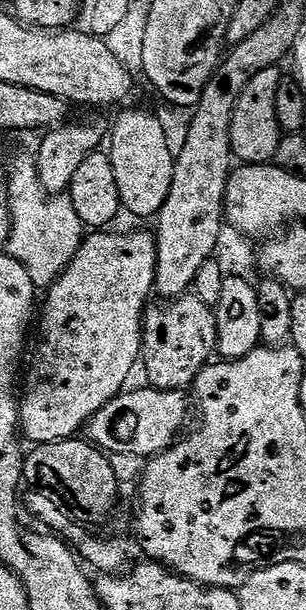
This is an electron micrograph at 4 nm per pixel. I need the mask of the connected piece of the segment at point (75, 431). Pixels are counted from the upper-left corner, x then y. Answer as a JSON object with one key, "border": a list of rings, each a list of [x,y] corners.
{"border":[[[93,232],[86,237],[69,267],[49,287],[45,307],[42,310],[40,307],[41,335],[25,378],[25,398],[23,394],[19,402],[19,430],[25,438],[30,438],[30,443],[61,442],[80,435],[95,412],[125,390],[128,372],[138,365],[143,319],[149,294],[154,293],[157,240],[152,233],[109,233],[113,232]]]}

